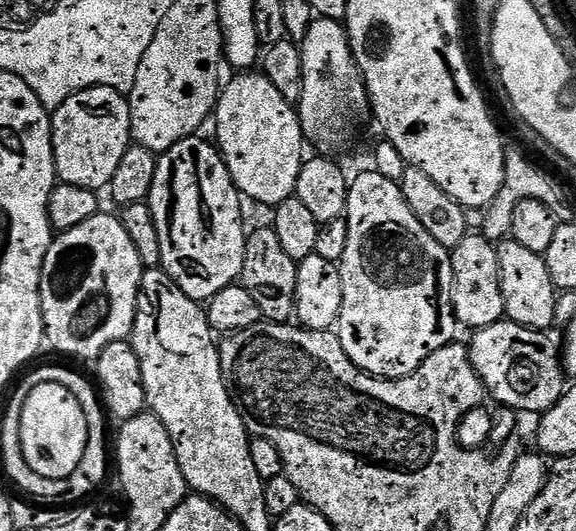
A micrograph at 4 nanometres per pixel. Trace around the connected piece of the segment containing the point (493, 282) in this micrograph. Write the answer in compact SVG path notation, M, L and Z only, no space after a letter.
M470 232L451 252L453 269L453 315L469 332L487 328L505 318L503 288L499 280L497 247L480 232Z

